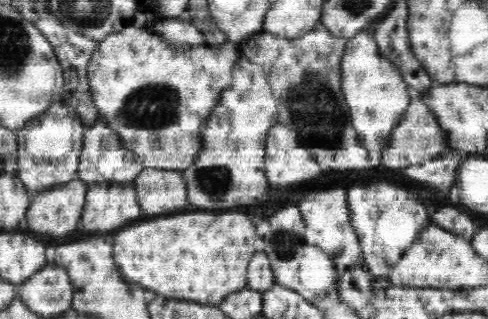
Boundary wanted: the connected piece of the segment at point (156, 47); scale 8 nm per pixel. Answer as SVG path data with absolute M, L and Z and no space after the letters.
M127 25L123 27L118 33L111 33L107 35L102 41L99 41L96 51L92 54L90 61L88 62L88 76L87 80L94 105L97 107L99 117L103 116L104 120L112 126L115 130L118 130L120 138L124 141L124 147L128 151L132 151L138 161L145 168L152 169L172 169L172 170L185 170L188 167L192 167L195 164L196 156L202 151L202 129L206 125L206 118L211 109L214 109L221 91L232 83L232 68L236 65L239 55L238 42L226 41L220 45L208 46L208 45L183 45L180 43L172 43L162 35L153 33L149 29L140 29L138 26Z

